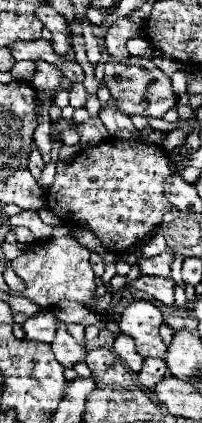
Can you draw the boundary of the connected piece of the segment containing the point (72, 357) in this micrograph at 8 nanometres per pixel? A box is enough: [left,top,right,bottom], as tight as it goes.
[52,322,86,368]

